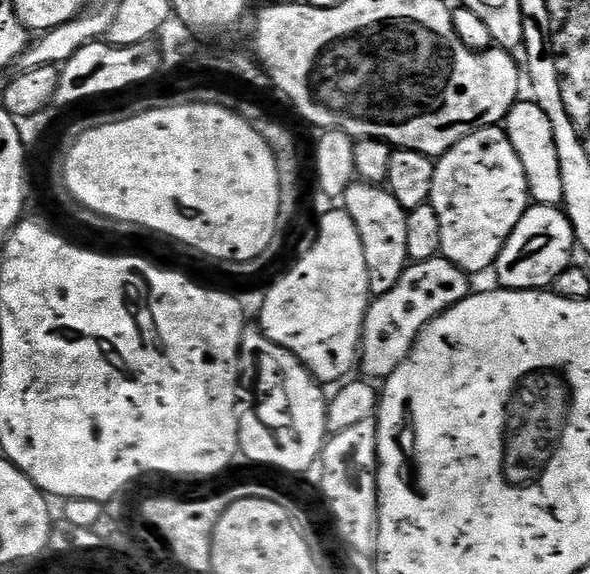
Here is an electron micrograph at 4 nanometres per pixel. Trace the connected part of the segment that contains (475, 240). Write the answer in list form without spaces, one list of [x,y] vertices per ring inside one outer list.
[[[506,128],[472,129],[452,149],[435,161],[430,205],[437,211],[441,226],[442,257],[449,259],[469,275],[483,273],[494,266],[501,247],[509,239],[513,227],[521,223],[521,215],[532,204],[525,167],[509,143]]]

